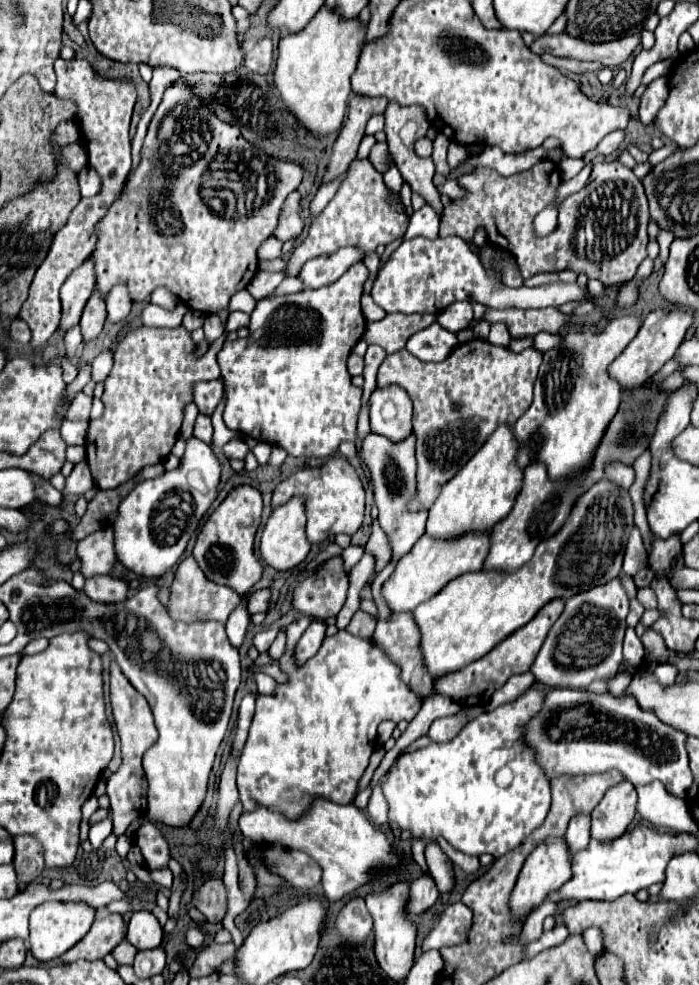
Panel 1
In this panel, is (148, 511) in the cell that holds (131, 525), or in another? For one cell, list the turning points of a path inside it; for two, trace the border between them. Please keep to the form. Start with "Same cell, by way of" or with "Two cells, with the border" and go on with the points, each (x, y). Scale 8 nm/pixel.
Same cell, by way of (136, 517)

